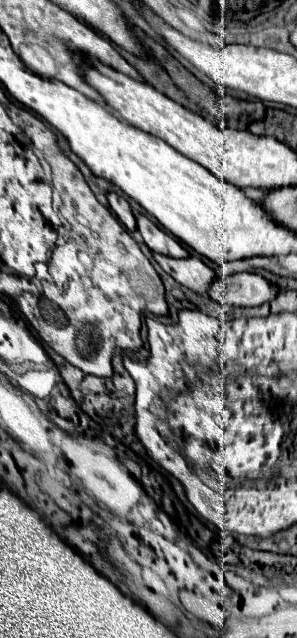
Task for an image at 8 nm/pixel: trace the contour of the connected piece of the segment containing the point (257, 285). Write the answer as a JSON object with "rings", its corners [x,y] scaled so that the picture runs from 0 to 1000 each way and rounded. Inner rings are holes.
{"rings":[[[744,429],[697,455],[697,461],[737,473],[744,480],[811,480],[811,483],[852,483],[906,473],[919,464],[933,464],[926,445],[899,442],[872,429],[785,429],[758,433]]]}

